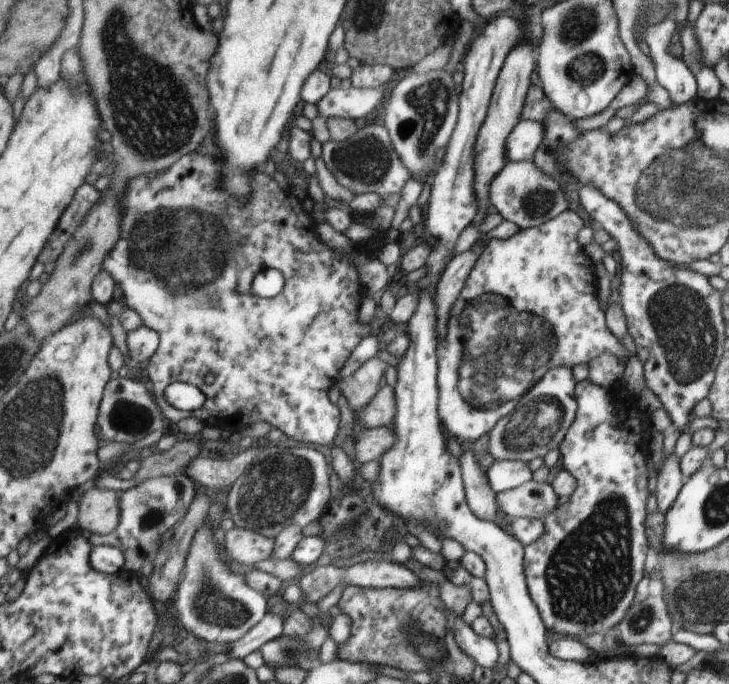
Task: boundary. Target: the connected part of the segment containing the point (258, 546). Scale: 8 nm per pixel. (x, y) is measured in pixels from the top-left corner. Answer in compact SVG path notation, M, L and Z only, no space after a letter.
M236 526L223 533L223 542L224 550L232 560L248 566L270 558L276 548L275 539Z

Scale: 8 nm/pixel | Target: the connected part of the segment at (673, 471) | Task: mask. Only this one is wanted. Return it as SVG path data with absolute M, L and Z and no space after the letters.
M672 454L657 474L654 506L661 513L668 512L684 484L685 478L679 466L680 461Z

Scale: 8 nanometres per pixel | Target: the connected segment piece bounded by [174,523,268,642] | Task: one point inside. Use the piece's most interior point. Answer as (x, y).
(215, 604)

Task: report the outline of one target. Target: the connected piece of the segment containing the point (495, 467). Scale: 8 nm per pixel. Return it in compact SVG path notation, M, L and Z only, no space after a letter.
M496 459L487 470L492 490L497 494L512 490L532 479L532 470L523 460Z

